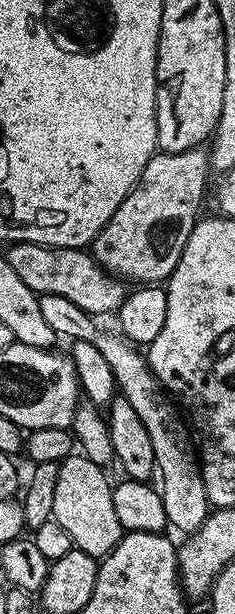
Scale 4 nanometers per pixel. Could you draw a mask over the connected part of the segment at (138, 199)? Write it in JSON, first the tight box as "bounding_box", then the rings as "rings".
{"bounding_box":[92,147,212,283],"rings":[[[199,147],[179,153],[155,152],[148,167],[144,167],[142,179],[116,207],[116,215],[96,234],[92,242],[92,256],[107,273],[126,283],[162,283],[174,274],[180,255],[192,235],[194,224],[200,220],[202,196],[206,193],[206,180],[212,176],[210,159],[205,148]]]}

